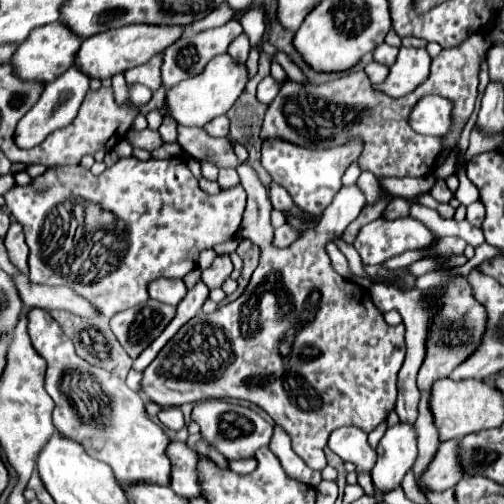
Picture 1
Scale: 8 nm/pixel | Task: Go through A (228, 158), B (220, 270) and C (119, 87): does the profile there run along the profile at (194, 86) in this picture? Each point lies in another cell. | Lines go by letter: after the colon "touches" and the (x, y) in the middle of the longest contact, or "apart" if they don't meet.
A: touches (190, 125)
B: apart
C: apart

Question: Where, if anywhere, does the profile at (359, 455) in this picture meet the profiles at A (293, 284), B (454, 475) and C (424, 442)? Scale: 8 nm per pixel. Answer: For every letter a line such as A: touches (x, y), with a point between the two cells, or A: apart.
A: touches (344, 426)
B: apart
C: apart

